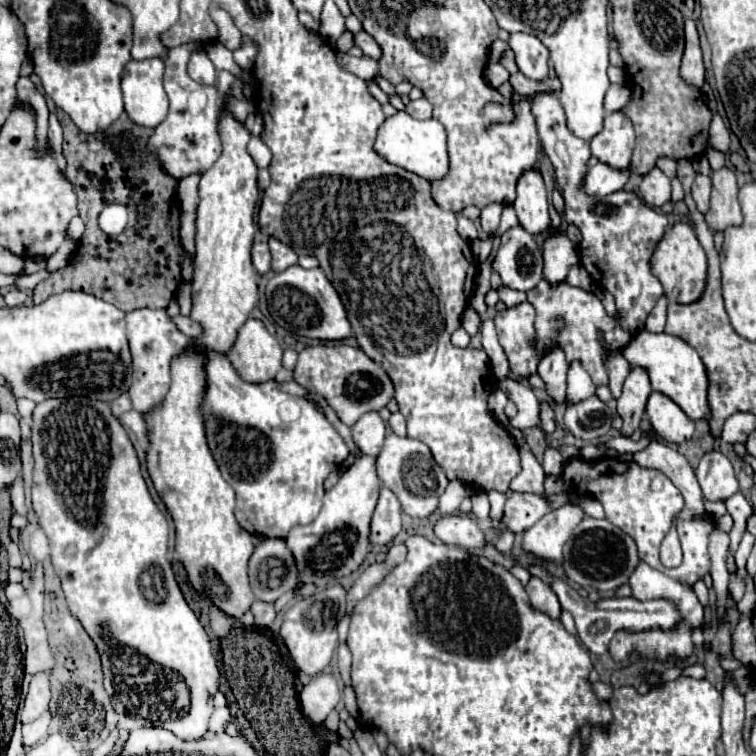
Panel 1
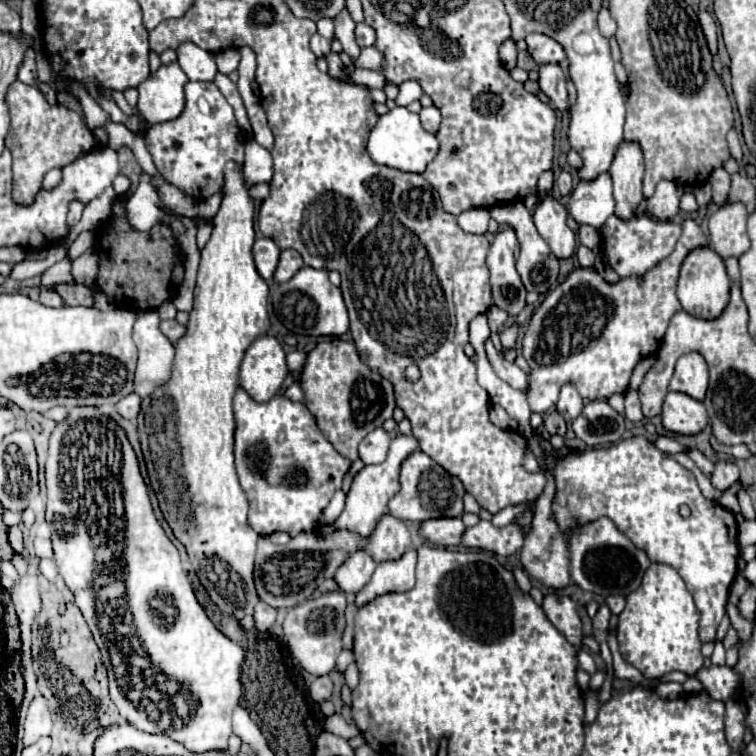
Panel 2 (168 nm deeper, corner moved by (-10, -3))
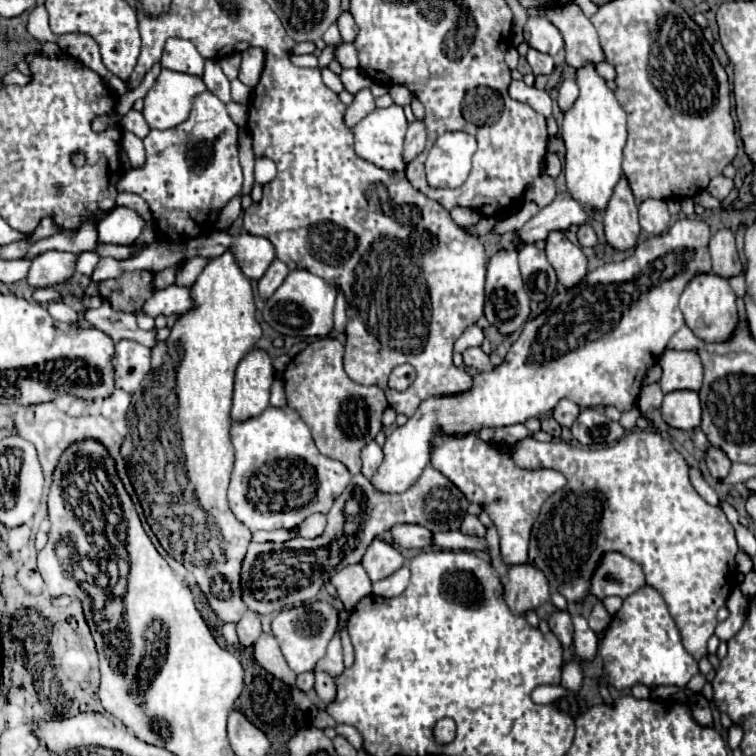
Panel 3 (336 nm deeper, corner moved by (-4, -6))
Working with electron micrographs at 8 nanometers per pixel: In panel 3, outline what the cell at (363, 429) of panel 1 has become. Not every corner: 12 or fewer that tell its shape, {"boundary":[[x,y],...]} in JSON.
{"boundary":[[372,440],[364,446],[362,474],[372,478],[384,460],[382,448]]}

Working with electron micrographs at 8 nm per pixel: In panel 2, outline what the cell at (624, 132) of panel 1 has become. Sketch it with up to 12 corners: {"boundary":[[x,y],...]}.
{"boundary":[[622,143],[610,169],[614,215],[628,221],[644,201],[638,143]]}

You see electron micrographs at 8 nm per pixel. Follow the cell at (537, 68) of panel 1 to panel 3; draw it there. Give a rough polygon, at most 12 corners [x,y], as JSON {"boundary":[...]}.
{"boundary":[[540,14],[528,18],[524,40],[556,56],[564,48],[558,28]]}

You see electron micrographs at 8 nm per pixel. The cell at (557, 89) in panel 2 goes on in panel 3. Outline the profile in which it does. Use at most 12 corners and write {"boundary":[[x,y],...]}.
{"boundary":[[530,48],[526,58],[534,76],[552,74],[552,56]]}

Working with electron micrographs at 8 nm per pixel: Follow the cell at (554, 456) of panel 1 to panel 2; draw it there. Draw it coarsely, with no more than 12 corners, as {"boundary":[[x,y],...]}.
{"boundary":[[558,411],[544,415],[550,435],[564,435],[566,423]]}

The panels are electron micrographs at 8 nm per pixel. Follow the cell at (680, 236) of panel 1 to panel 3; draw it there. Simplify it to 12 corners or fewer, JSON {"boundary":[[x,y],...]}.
{"boundary":[[698,274],[680,296],[686,326],[724,342],[738,326],[726,278]]}

